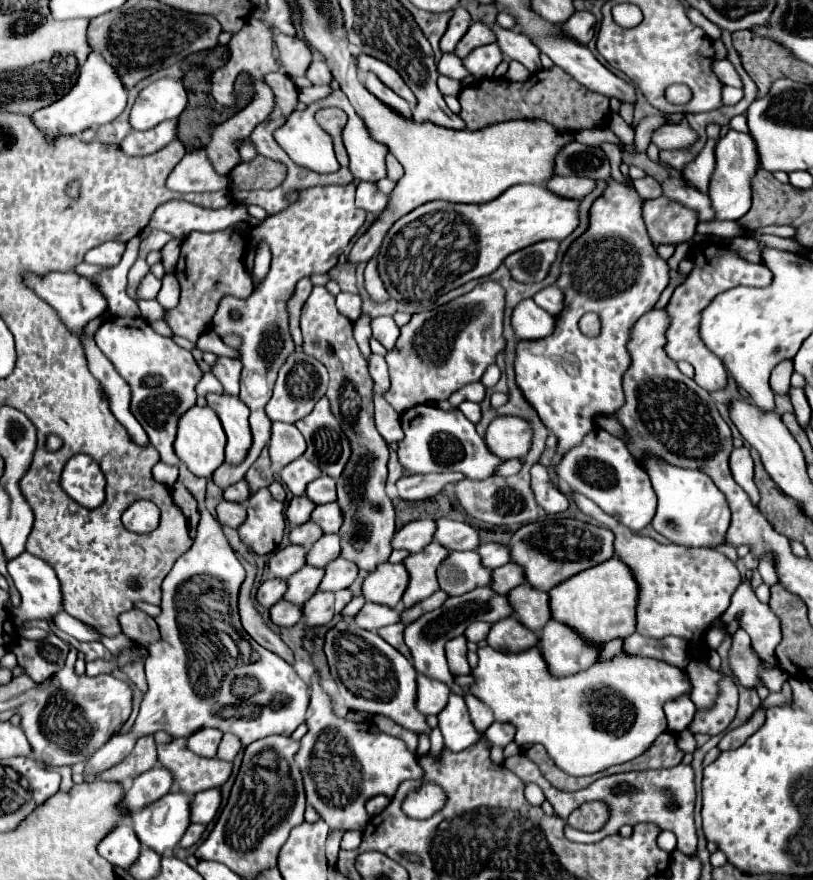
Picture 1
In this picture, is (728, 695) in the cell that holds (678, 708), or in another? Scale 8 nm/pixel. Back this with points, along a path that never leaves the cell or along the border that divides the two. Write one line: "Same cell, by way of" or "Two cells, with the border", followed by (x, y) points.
Two cells, with the border (687, 730), (688, 724), (691, 723), (691, 721), (693, 720), (693, 717), (695, 716), (697, 709)

